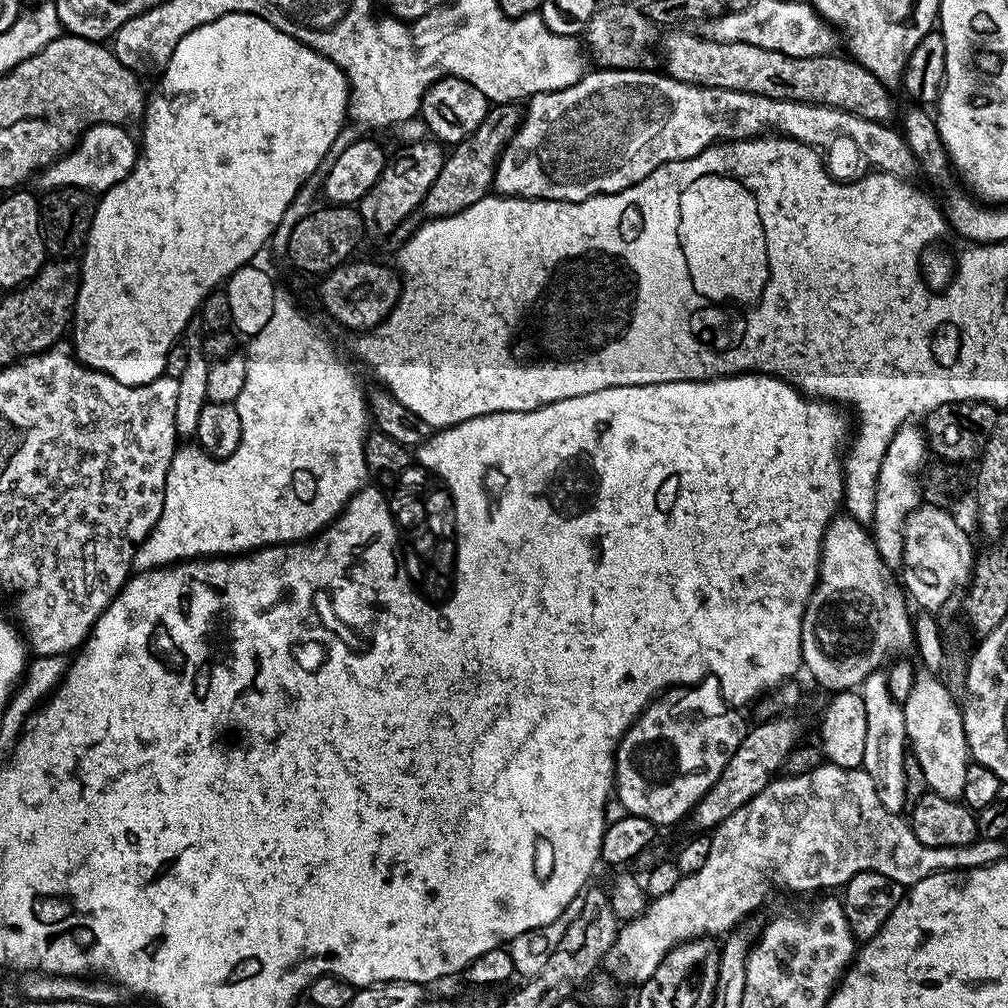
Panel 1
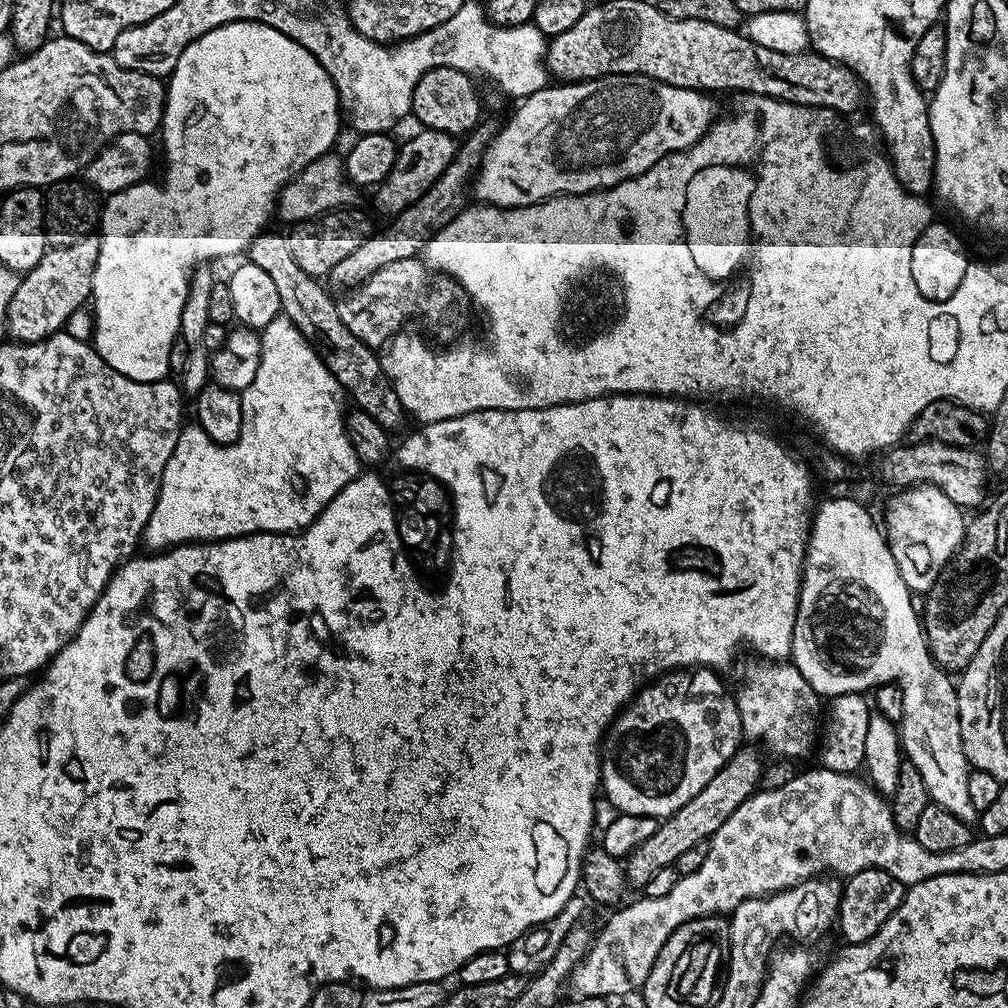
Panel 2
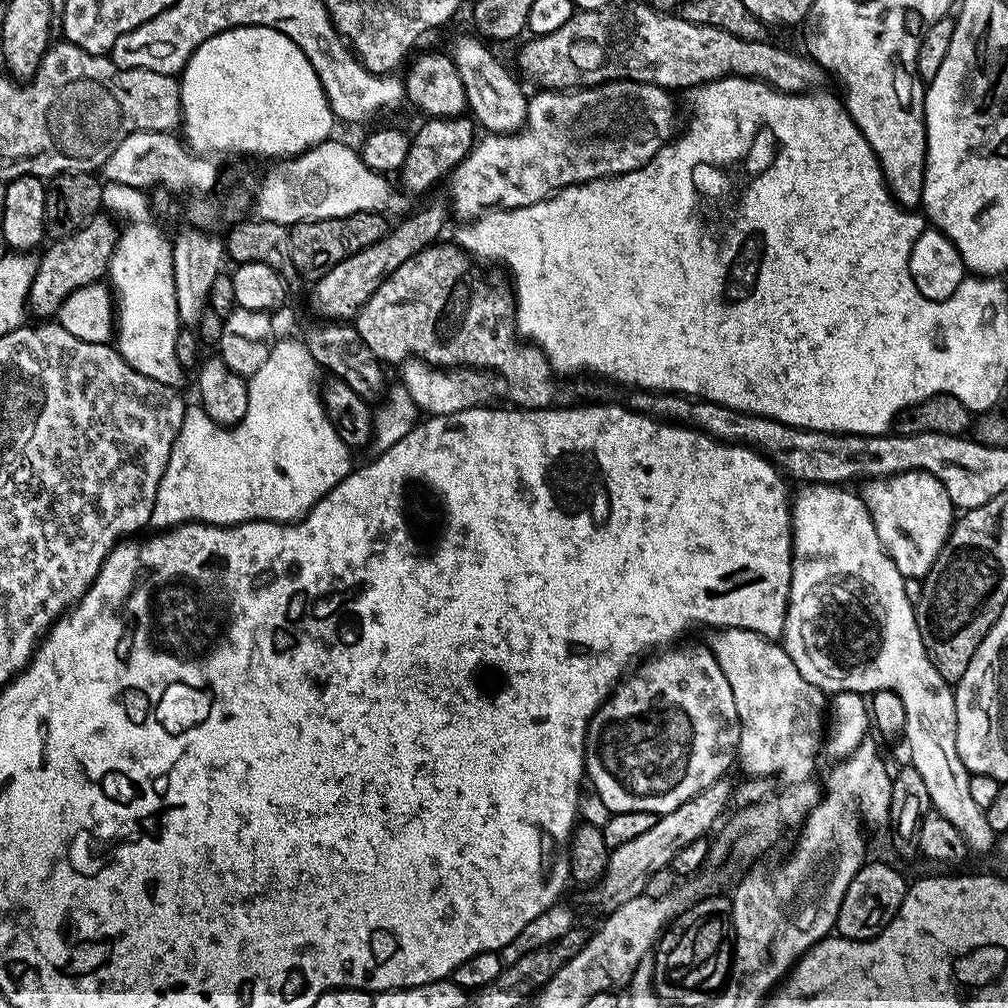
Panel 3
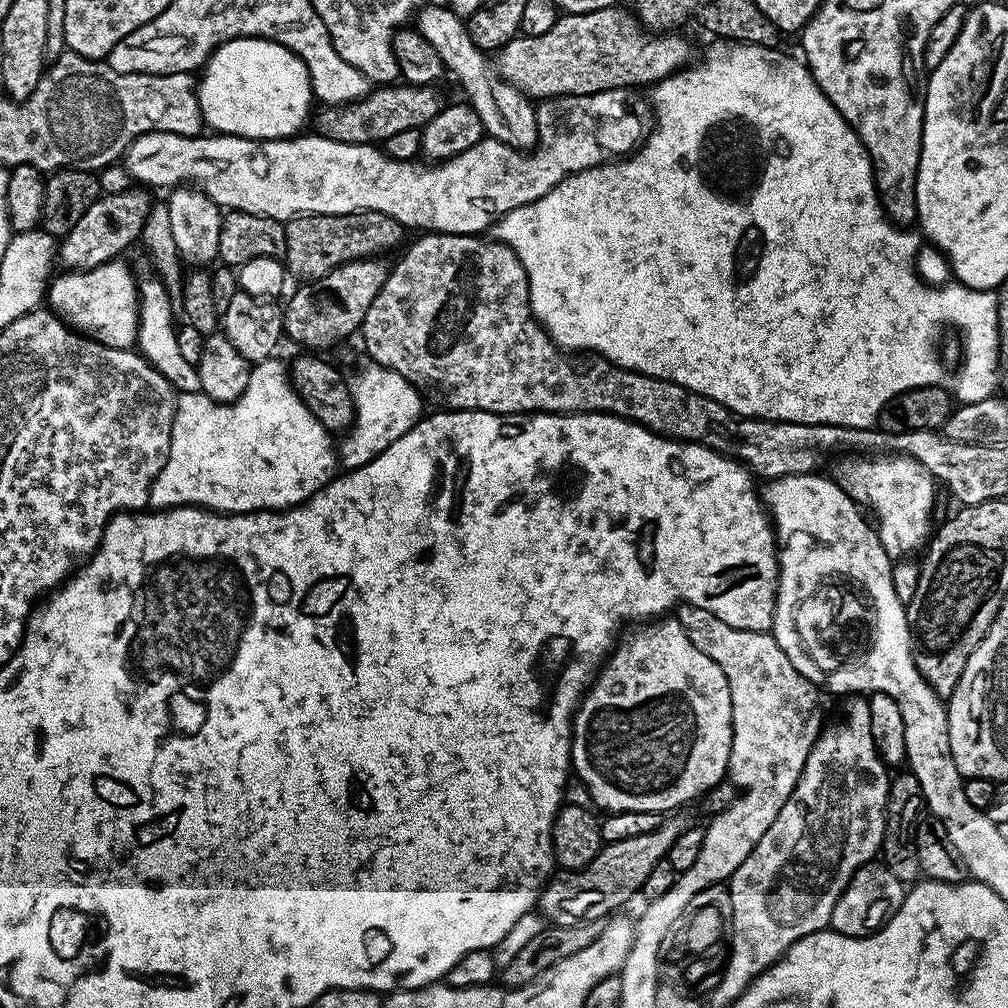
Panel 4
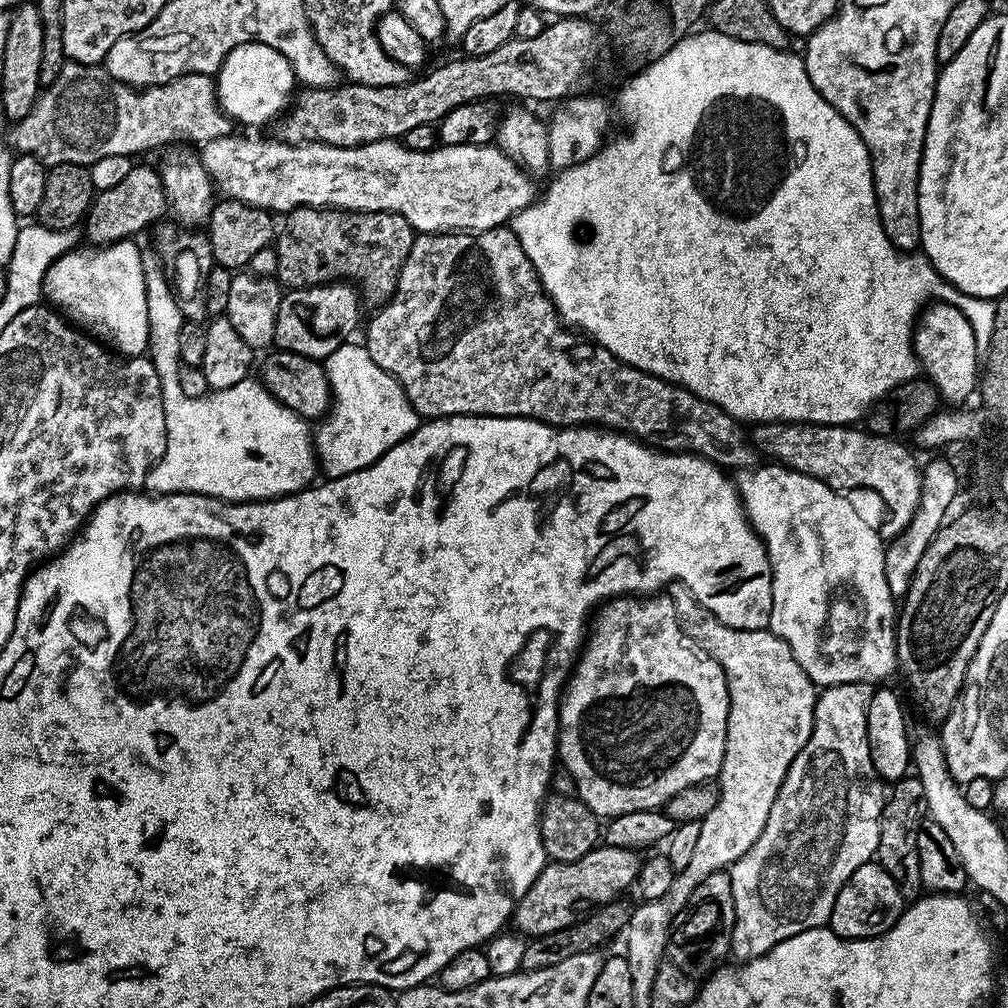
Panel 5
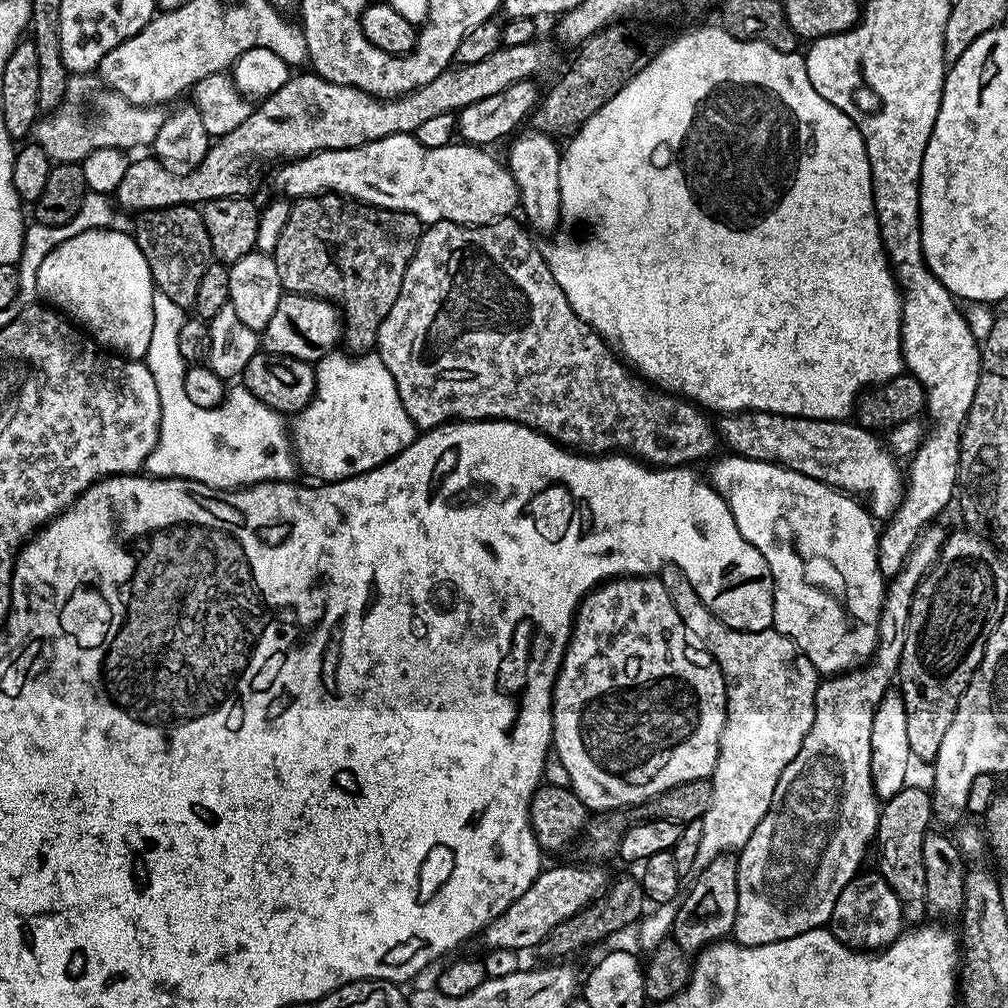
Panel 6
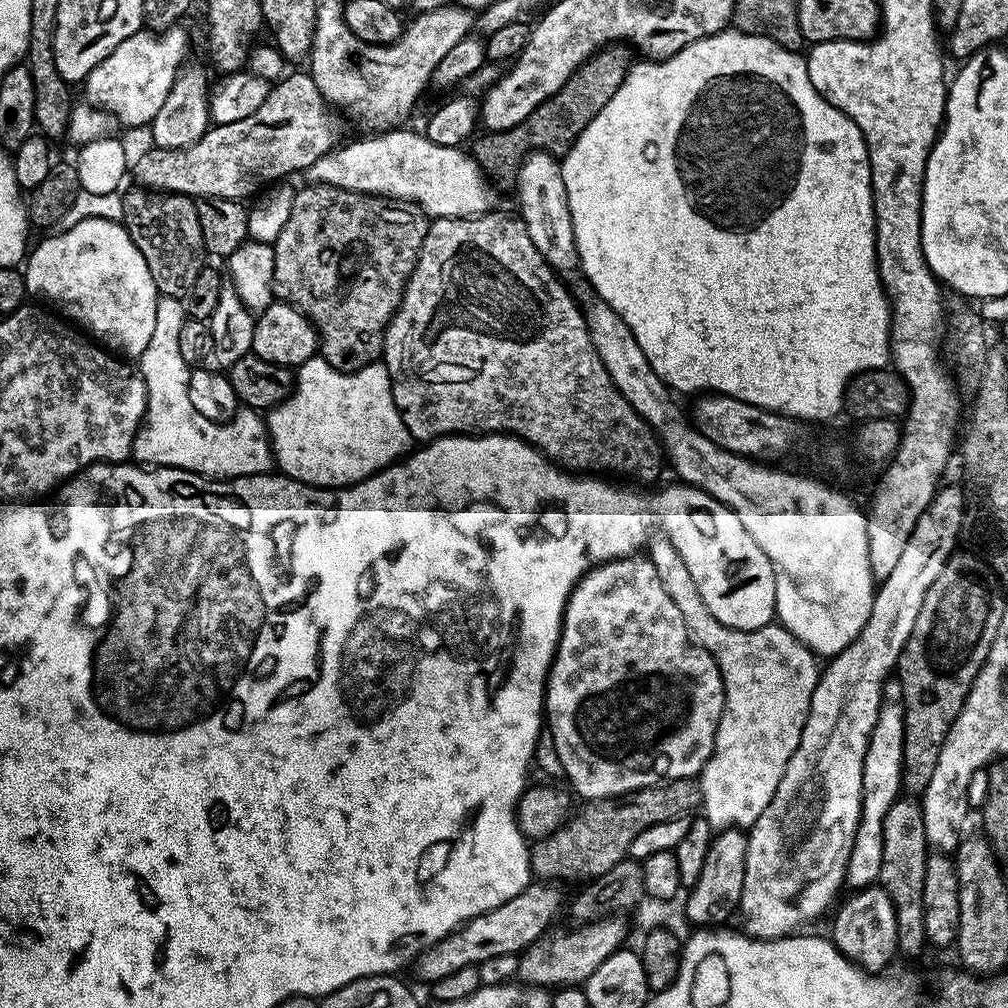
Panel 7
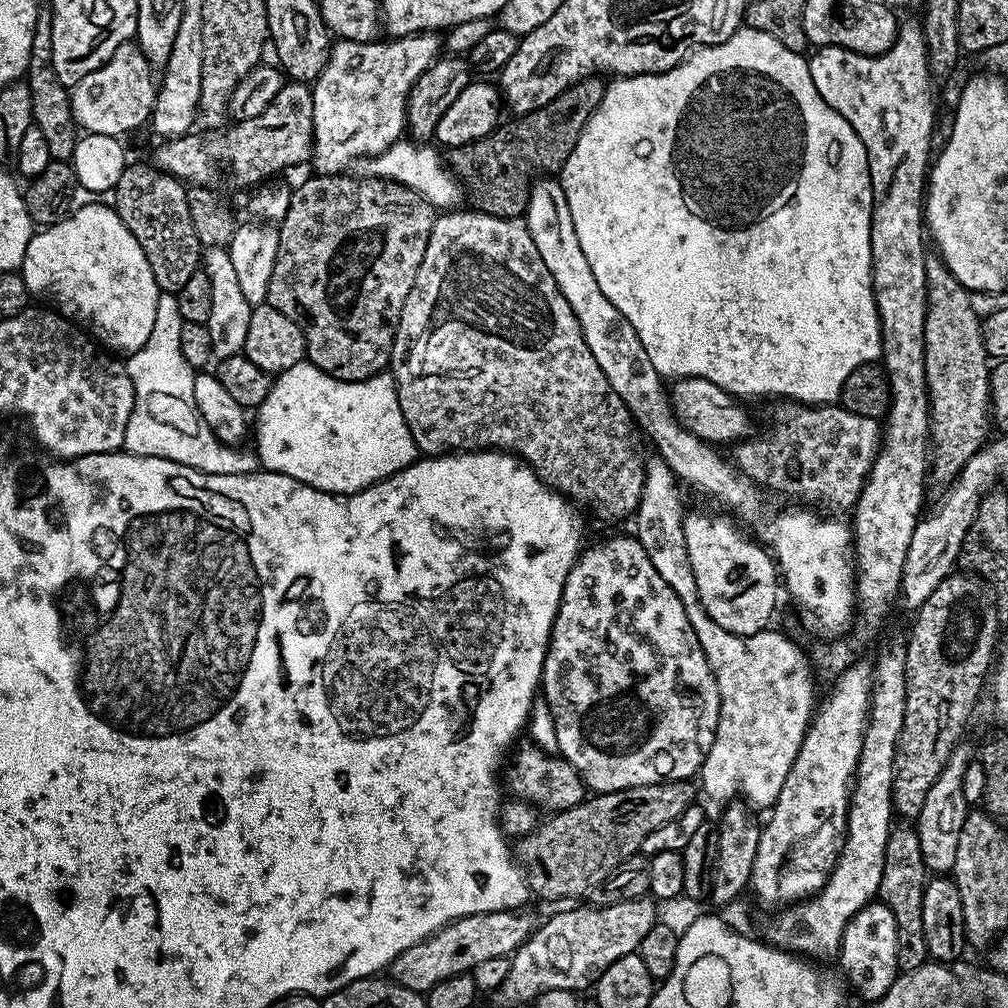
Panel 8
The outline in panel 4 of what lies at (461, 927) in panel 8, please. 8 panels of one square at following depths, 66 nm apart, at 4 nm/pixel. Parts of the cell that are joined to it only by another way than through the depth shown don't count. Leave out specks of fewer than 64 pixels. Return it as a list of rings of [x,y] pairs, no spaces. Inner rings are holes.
[[[676,814],[671,818],[665,819],[655,832],[650,834],[638,834],[638,838],[626,838],[622,842],[610,842],[601,847],[599,854],[594,858],[594,862],[589,864],[587,868],[581,868],[579,872],[561,871],[559,874],[553,875],[548,883],[544,885],[540,899],[538,901],[539,915],[543,916],[545,921],[552,924],[561,924],[562,926],[570,926],[571,924],[579,924],[589,918],[594,920],[604,920],[611,917],[632,895],[639,893],[643,889],[646,878],[650,875],[650,870],[654,870],[654,866],[658,866],[658,862],[667,857],[670,846],[674,846],[674,842],[680,834],[690,827],[690,820],[680,816],[684,814]]]

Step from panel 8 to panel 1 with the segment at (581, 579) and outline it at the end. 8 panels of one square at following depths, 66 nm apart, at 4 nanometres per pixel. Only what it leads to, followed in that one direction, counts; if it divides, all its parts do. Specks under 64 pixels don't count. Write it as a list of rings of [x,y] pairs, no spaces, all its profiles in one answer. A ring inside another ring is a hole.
[[[707,676],[698,684],[665,691],[641,712],[620,739],[614,769],[615,795],[631,815],[651,820],[657,826],[676,824],[683,816],[685,819],[708,793],[710,786],[714,786],[734,750],[738,750],[745,731],[746,723],[725,700],[716,676]]]

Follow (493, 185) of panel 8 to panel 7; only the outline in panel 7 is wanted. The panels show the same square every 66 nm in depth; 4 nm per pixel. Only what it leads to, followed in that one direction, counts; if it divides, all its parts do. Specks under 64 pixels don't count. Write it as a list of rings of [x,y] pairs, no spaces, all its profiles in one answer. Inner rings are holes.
[[[624,46],[601,48],[588,60],[584,61],[574,74],[546,102],[542,102],[531,112],[523,124],[514,126],[505,132],[488,132],[470,148],[471,155],[477,164],[497,185],[515,185],[516,175],[520,173],[520,164],[525,156],[537,150],[546,150],[551,156],[562,158],[574,146],[574,142],[590,126],[590,122],[618,94],[618,86],[628,77],[628,69],[632,67],[633,57],[628,57],[629,49]]]

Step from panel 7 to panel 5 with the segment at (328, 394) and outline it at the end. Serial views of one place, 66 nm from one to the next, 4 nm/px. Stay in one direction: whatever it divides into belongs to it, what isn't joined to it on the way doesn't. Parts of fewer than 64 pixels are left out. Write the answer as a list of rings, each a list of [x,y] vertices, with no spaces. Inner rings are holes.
[[[363,343],[343,344],[323,361],[323,365],[332,387],[332,407],[329,408],[328,415],[319,421],[320,429],[315,429],[314,447],[319,471],[325,477],[345,476],[369,468],[374,462],[378,462],[378,458],[382,458],[382,454],[386,454],[386,450],[398,446],[398,442],[405,440],[415,428],[420,427],[422,418],[416,413],[414,406],[410,406],[402,386],[389,372],[382,370],[382,366],[374,362],[374,358],[370,358]]]

